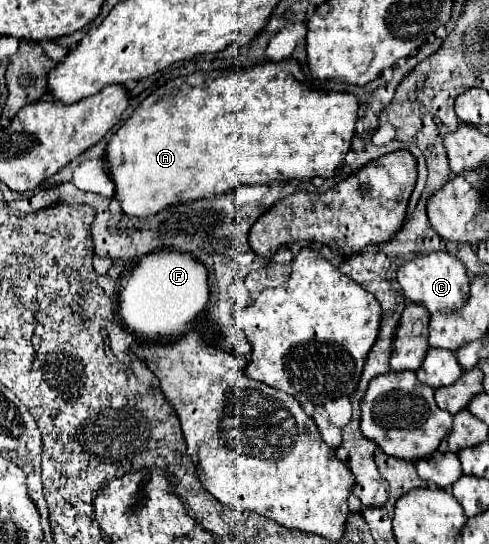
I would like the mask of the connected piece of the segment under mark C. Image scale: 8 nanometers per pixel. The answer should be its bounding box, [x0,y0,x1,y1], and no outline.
[397,252,471,314]

